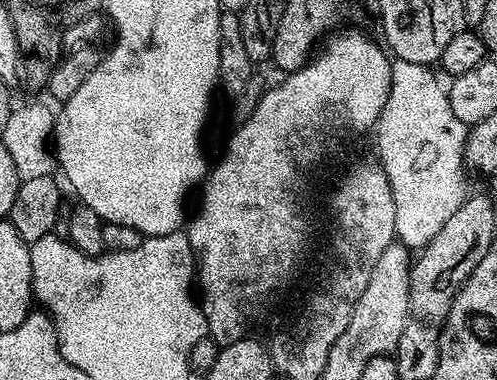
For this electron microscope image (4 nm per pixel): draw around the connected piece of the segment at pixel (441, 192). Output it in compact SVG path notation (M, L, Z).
M398 59L391 62L391 90L389 99L373 130L375 145L379 148L378 164L382 165L393 191L393 211L395 212L395 237L412 251L422 250L424 245L445 227L449 215L462 207L469 196L465 174L463 152L469 127L453 115L453 107L447 98L447 89L435 82L432 70L426 65L409 63Z

